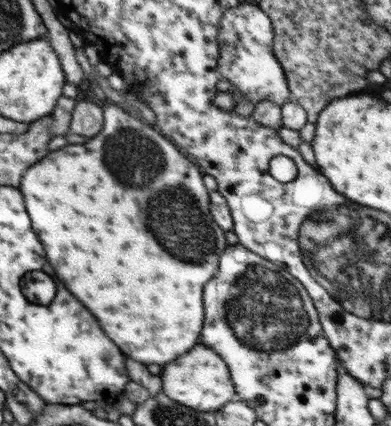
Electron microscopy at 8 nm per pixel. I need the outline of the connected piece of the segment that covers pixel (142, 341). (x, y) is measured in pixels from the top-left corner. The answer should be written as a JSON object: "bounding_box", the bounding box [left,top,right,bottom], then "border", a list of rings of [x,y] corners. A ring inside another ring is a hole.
{"bounding_box":[18,102,229,363],"border":[[[103,102],[101,106],[104,126],[92,141],[48,153],[24,173],[18,188],[50,265],[68,291],[98,319],[106,335],[124,355],[140,363],[170,363],[190,351],[200,337],[204,323],[202,289],[218,271],[218,257],[229,244],[209,210],[210,190],[202,180],[200,167],[155,127],[130,116],[115,103]],[[178,263],[204,271],[178,273]]]}

